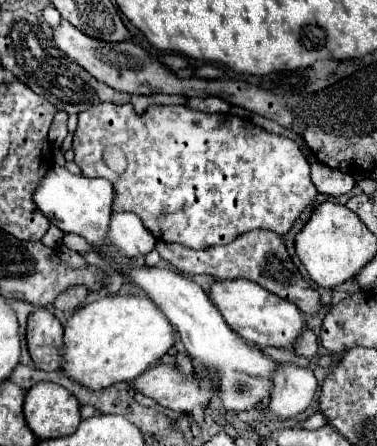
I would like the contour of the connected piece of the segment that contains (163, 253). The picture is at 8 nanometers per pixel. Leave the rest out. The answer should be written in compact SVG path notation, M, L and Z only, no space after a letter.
M251 230L237 236L231 244L211 246L207 250L191 250L181 244L167 244L167 242L157 242L155 250L163 260L167 260L181 274L189 274L189 276L209 274L213 278L223 278L223 280L247 278L251 282L257 282L265 290L293 302L301 312L315 314L321 308L319 294L303 280L303 276L291 262L283 238L279 234L273 234L273 230Z

